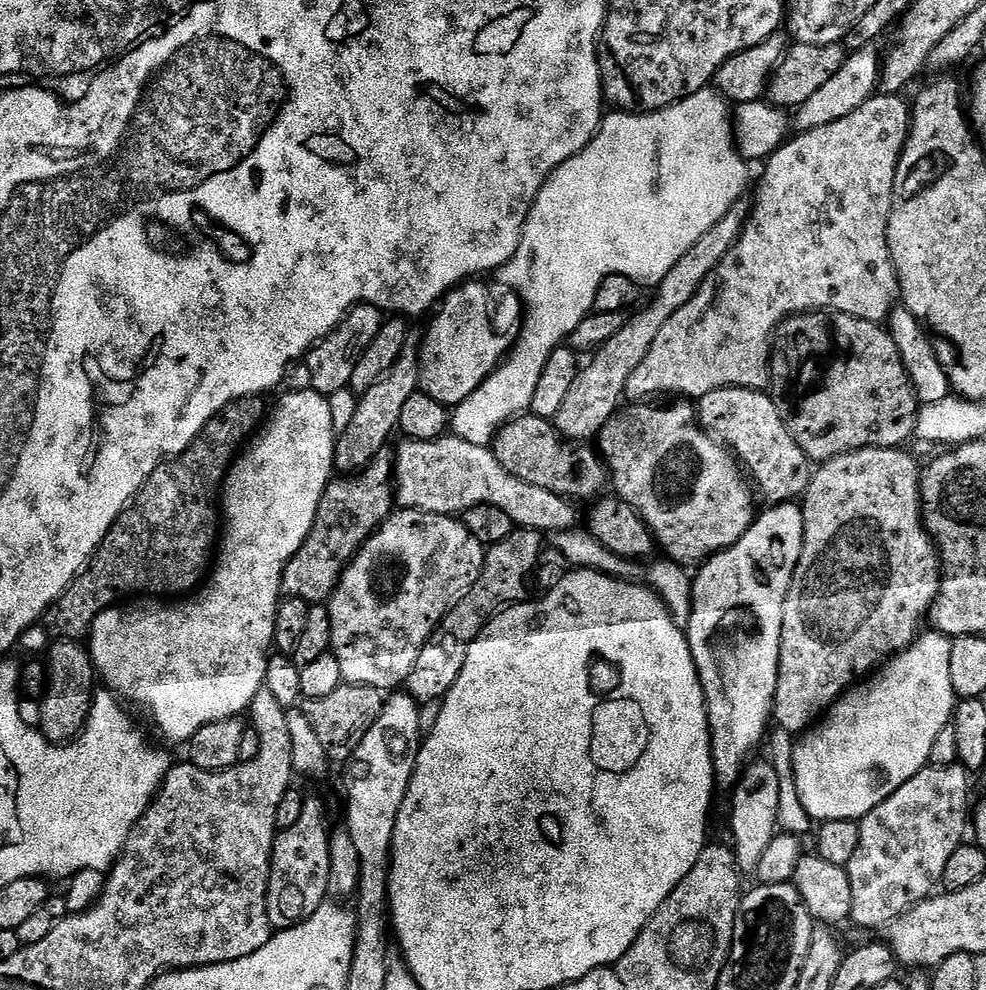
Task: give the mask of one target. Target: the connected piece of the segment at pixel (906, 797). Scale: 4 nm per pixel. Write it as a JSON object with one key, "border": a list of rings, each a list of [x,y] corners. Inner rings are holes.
{"border":[[[959,762],[945,768],[929,766],[914,774],[914,778],[910,778],[902,786],[898,786],[898,790],[894,790],[890,798],[874,806],[874,810],[860,817],[858,823],[862,834],[858,841],[858,851],[854,858],[850,858],[847,866],[853,925],[857,924],[860,928],[887,929],[899,916],[909,912],[914,905],[929,899],[941,887],[946,862],[950,854],[954,854],[954,850],[965,843],[966,833],[970,828],[968,779],[968,769]]]}

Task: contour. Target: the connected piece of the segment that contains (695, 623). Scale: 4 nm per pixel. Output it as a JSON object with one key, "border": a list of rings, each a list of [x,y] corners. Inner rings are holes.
{"border":[[[799,503],[774,504],[765,509],[753,520],[750,530],[742,534],[739,542],[699,565],[697,572],[700,573],[695,573],[692,582],[692,613],[686,625],[686,635],[708,707],[716,782],[725,790],[735,788],[753,759],[752,751],[763,740],[765,743],[773,719],[772,704],[776,700],[782,642],[782,614],[804,545],[804,509]]]}

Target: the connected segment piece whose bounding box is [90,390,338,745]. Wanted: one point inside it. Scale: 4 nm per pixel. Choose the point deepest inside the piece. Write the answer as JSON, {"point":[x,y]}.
{"point":[190,662]}

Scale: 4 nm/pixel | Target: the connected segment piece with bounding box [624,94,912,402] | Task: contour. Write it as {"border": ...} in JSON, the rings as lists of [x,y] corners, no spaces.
{"border":[[[877,94],[854,114],[846,114],[846,118],[838,118],[838,122],[830,122],[830,126],[818,126],[818,130],[801,132],[793,135],[784,141],[784,144],[769,156],[763,165],[764,177],[760,180],[760,185],[756,188],[752,213],[748,216],[746,226],[738,238],[736,245],[722,258],[722,262],[698,286],[698,294],[678,310],[678,314],[673,314],[666,321],[666,326],[662,326],[662,331],[658,333],[658,338],[654,338],[654,346],[650,346],[650,354],[638,362],[634,374],[630,374],[630,379],[626,381],[625,397],[632,402],[648,402],[652,396],[668,396],[664,398],[699,398],[710,394],[710,390],[722,390],[723,388],[755,388],[764,390],[769,387],[772,370],[770,361],[772,359],[772,341],[776,335],[776,329],[780,327],[783,320],[797,312],[841,312],[850,314],[854,318],[869,320],[875,324],[887,321],[888,315],[893,308],[897,307],[900,294],[900,283],[894,270],[894,262],[890,258],[888,249],[888,223],[890,222],[890,210],[892,209],[892,197],[898,191],[896,182],[896,171],[900,155],[904,149],[904,144],[908,140],[908,130],[912,126],[912,114],[909,101],[904,101],[903,95],[885,96]]]}

